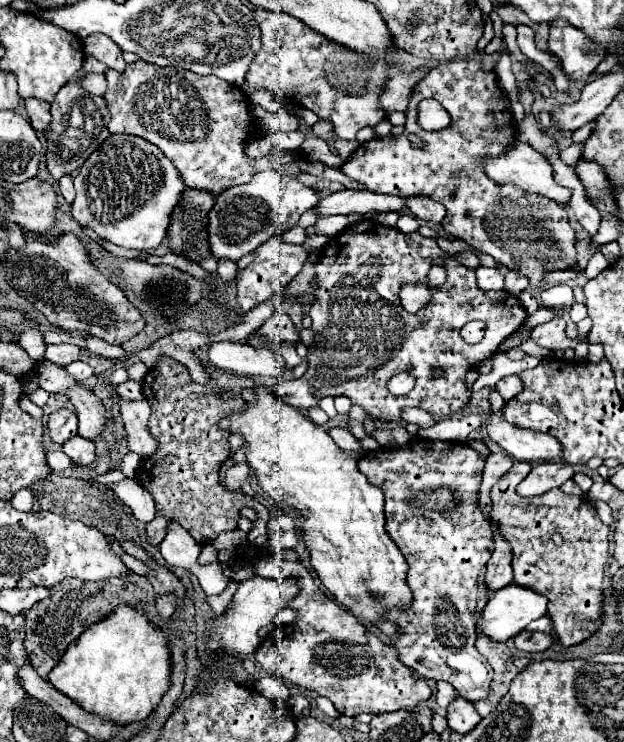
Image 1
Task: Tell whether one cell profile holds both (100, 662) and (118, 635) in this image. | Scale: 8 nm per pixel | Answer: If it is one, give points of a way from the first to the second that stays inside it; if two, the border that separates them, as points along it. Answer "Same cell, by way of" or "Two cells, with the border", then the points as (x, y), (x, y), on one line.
Same cell, by way of (102, 646)

